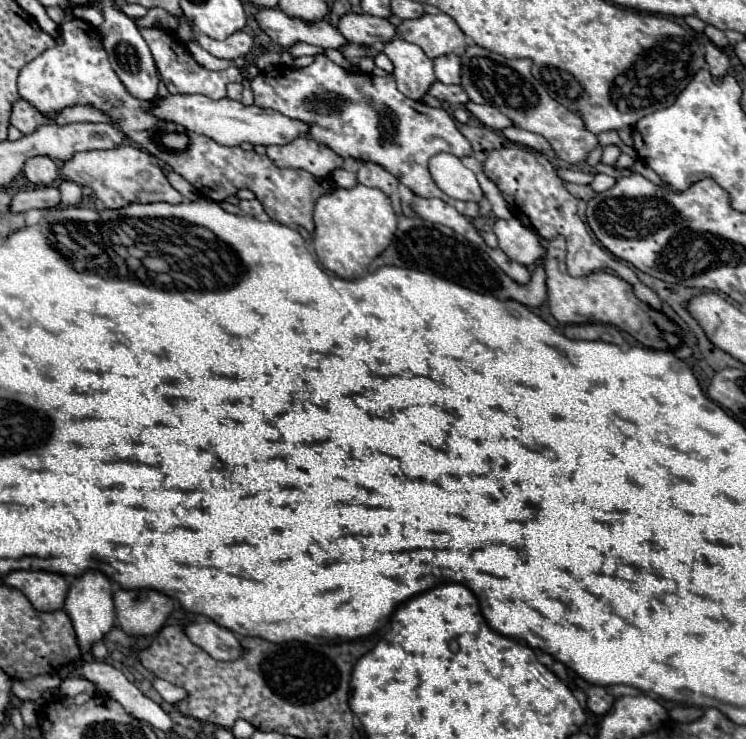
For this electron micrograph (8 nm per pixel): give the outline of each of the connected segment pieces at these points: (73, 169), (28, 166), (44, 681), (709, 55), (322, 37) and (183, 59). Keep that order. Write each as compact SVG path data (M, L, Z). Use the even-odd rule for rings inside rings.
M122 144L112 150L86 150L76 152L70 160L66 160L60 168L60 174L66 180L72 180L76 184L88 186L96 192L96 196L104 202L106 208L122 208L132 202L170 202L178 204L184 198L174 190L164 176L158 160L136 146Z
M32 156L24 162L24 174L36 186L48 186L58 178L58 166L48 156Z
M36 676L32 680L16 680L12 686L12 692L20 698L20 700L32 700L36 704L44 704L42 700L42 692L48 688L58 688L60 686L60 678L58 676Z
M712 42L706 44L706 62L708 62L710 74L712 74L716 80L724 78L724 74L728 72L728 66L730 66L728 56L726 56L718 46L714 46Z
M262 8L256 14L260 28L282 48L290 48L296 42L306 42L312 46L320 46L324 50L344 48L348 40L334 28L328 20L308 22L302 18L286 16L280 8Z
M142 28L140 30L146 44L152 50L156 68L162 76L162 80L166 82L166 88L170 94L204 94L208 98L226 98L226 86L230 82L242 82L242 74L236 66L230 66L220 72L214 70L206 70L204 66L200 66L184 48L184 44L170 32L160 30L160 28Z

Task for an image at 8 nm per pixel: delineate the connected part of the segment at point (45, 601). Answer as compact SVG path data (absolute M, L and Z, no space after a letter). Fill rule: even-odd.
M44 570L10 572L4 578L4 584L20 590L38 612L62 610L68 590L68 584L60 574L50 574Z

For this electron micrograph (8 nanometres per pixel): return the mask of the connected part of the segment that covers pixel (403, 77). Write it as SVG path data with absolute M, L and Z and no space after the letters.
M394 38L384 44L382 52L394 62L394 80L398 90L408 98L420 100L428 92L428 86L436 82L434 64L420 46Z

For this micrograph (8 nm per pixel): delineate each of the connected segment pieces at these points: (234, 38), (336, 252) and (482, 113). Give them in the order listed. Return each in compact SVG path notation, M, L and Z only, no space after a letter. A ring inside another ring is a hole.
M234 32L226 40L214 40L214 38L208 38L204 34L198 34L196 42L204 50L208 50L212 56L222 58L222 60L244 58L244 56L248 56L248 52L252 50L252 44L254 44L246 32Z
M356 184L354 188L336 188L318 198L314 208L316 256L324 268L336 272L340 278L362 276L368 264L392 242L396 222L390 198L382 190L364 184Z
M466 102L466 108L488 128L494 128L494 130L502 130L506 126L512 126L512 122L498 110L494 110L492 106L482 106L482 104L476 104L476 102Z

